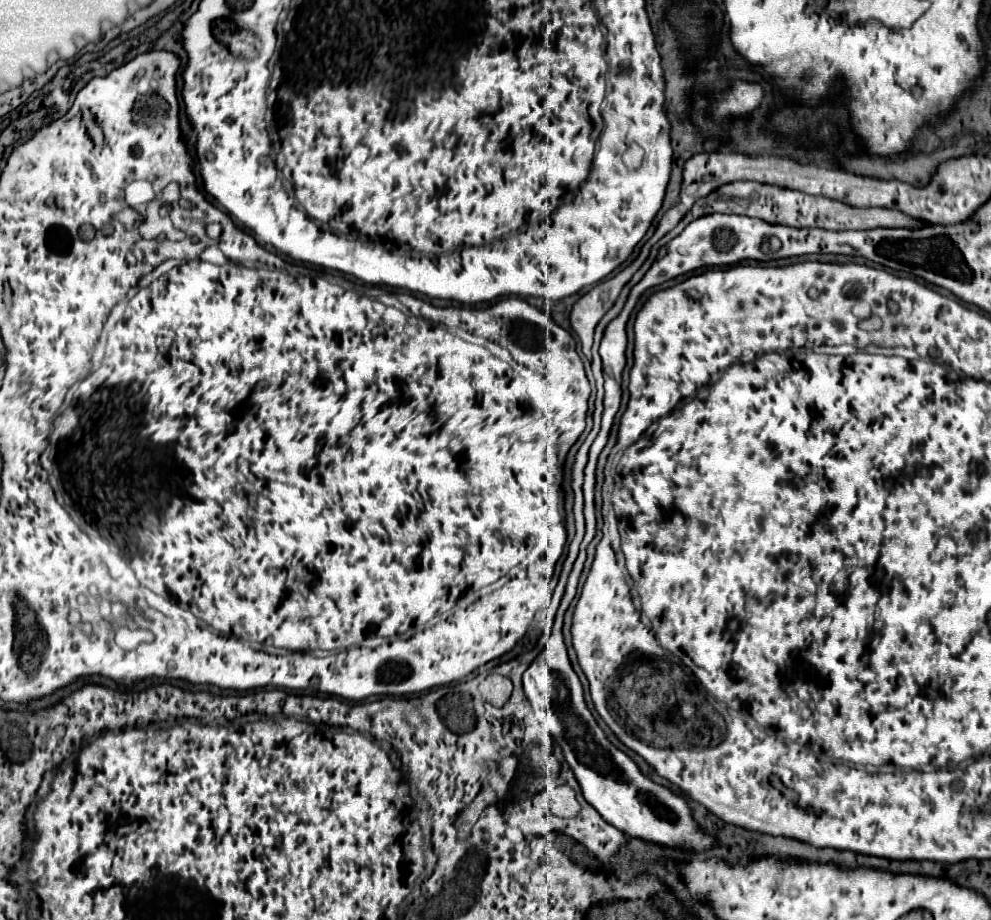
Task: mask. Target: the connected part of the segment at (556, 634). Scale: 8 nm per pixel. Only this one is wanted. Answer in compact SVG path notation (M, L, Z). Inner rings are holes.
M561 622L553 626L545 650L525 670L523 690L537 720L561 746L563 756L581 786L583 798L603 816L605 822L629 836L663 846L687 846L697 850L713 846L713 838L705 836L693 822L687 802L665 786L659 786L643 776L637 764L607 740L583 700L581 682L571 668L567 648L563 644Z

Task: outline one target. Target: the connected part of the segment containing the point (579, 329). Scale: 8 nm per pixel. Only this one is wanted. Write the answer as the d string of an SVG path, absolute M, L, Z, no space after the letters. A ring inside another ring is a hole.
M635 258L627 268L617 272L613 278L599 282L589 292L585 292L571 310L571 328L581 340L583 354L591 358L591 346L593 346L593 330L597 322L603 318L603 314L615 304L621 288L631 280L631 276L637 272L641 258Z

